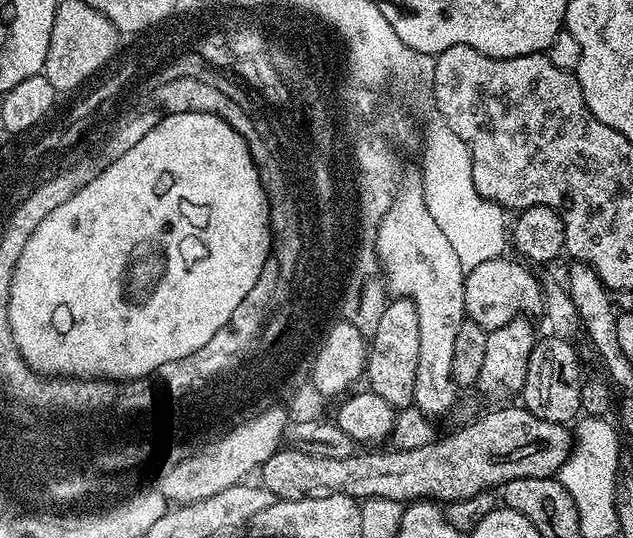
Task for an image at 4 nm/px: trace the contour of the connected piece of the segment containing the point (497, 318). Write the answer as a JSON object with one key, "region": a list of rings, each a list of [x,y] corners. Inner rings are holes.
{"region":[[[501,255],[486,263],[478,263],[478,267],[464,274],[464,312],[467,320],[478,323],[485,331],[500,328],[514,315],[539,314],[544,303],[542,285],[536,282],[535,275],[519,260],[507,261],[506,258]]]}

